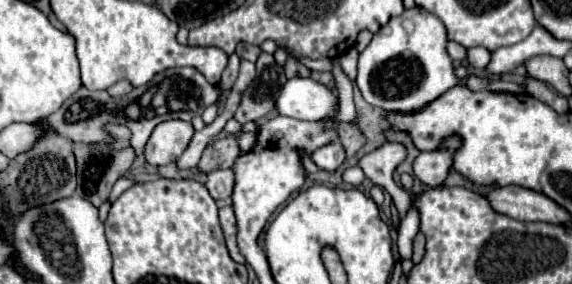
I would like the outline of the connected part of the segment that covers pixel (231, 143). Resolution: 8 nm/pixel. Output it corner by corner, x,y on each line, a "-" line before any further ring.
216,139
204,149
202,159
198,161
196,167
202,173
210,173
216,169
228,169
238,155
240,155
240,149
236,145
236,139

